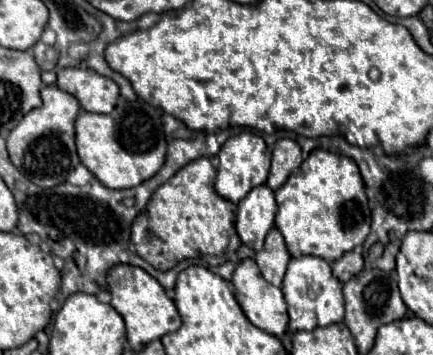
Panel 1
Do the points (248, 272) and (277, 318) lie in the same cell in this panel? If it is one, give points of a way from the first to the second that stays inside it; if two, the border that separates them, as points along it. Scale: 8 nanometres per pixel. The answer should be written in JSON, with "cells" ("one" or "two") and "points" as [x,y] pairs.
{"cells":"one","points":[[268,315]]}

